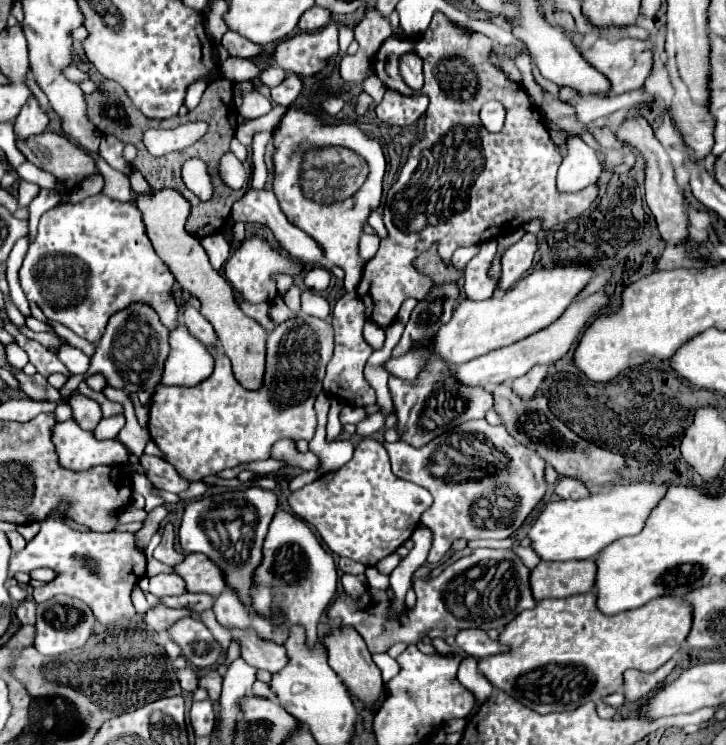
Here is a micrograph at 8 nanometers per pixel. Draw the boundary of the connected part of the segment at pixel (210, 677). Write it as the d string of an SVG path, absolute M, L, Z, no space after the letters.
M210 670L208 674L204 674L200 678L200 688L206 688L208 694L210 694L210 700L214 700L214 696L220 696L220 690L222 690L222 676L216 672L216 670Z

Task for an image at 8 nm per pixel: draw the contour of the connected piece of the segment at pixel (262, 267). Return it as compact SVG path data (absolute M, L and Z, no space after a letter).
M250 238L250 240L244 240L240 244L240 248L236 248L232 252L232 256L228 258L228 262L224 266L224 276L232 284L232 288L242 294L244 300L248 300L252 304L258 304L258 302L272 302L274 296L276 296L276 284L270 280L272 274L284 272L284 274L295 276L302 273L304 268L305 266L300 262L280 253L279 248L272 249L264 240Z

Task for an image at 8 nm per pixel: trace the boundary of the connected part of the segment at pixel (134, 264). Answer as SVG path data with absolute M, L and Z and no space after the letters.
M24 162L22 166L16 168L18 176L38 184L40 188L54 188L62 196L60 204L42 214L40 224L38 224L38 236L30 244L28 254L24 258L24 264L20 268L20 284L28 300L34 300L46 318L58 320L60 324L68 326L72 332L76 332L80 338L96 344L100 336L104 334L108 318L116 312L126 308L130 302L148 302L158 314L162 324L166 324L170 330L176 326L176 320L180 320L178 306L170 298L172 286L174 286L174 276L168 270L168 266L156 256L150 240L144 234L144 224L142 216L132 206L132 202L118 202L108 196L96 194L92 198L86 198L78 204L70 204L68 194L64 194L64 188L56 184L56 178L40 168L36 168L30 162Z

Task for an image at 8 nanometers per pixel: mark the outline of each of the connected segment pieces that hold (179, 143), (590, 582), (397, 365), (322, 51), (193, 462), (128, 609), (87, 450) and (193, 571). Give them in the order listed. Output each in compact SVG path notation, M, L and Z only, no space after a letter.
M188 122L172 130L154 128L144 134L144 146L152 156L166 156L170 152L180 152L192 146L204 136L206 130L208 130L208 124L204 122Z
M594 560L540 562L530 572L530 588L536 602L544 598L568 598L592 590L596 578Z
M584 266L536 270L526 278L520 278L520 282L510 290L496 294L484 302L462 300L454 310L450 322L444 324L440 332L436 332L436 336L432 336L430 344L414 344L404 356L386 360L384 370L390 376L402 380L416 380L416 376L420 376L420 372L428 366L432 358L444 360L444 364L464 364L492 350L510 346L552 324L568 308L568 304L574 302L576 294L590 282L590 278L592 270Z
M328 24L324 30L300 32L280 42L262 60L296 76L316 76L326 62L338 54L338 26Z
M298 316L278 324L278 328L268 336L268 352L266 352L266 376L264 384L258 392L250 392L240 386L240 382L232 374L230 360L224 354L216 354L216 366L210 378L196 386L162 386L152 394L150 404L150 420L148 432L150 438L156 440L156 446L162 452L162 458L172 464L180 476L188 482L200 482L204 478L212 478L226 468L234 468L236 464L268 460L270 448L280 438L292 440L312 440L316 430L316 412L314 398L322 392L324 368L332 356L334 332L332 324L314 316Z
M56 512L56 516L42 522L40 532L26 544L24 550L10 556L10 578L18 572L30 574L36 568L52 568L58 572L58 578L42 588L34 588L35 602L46 602L58 594L66 594L84 600L98 622L112 626L122 618L132 618L136 614L130 600L130 590L144 576L146 558L137 547L133 533L74 530L64 524L64 514Z
M74 420L58 422L52 428L52 442L62 468L82 472L92 466L124 466L128 450L118 440L96 440L92 432L82 430Z
M184 554L184 560L174 566L174 572L186 582L188 592L218 596L226 590L222 572L204 554Z

